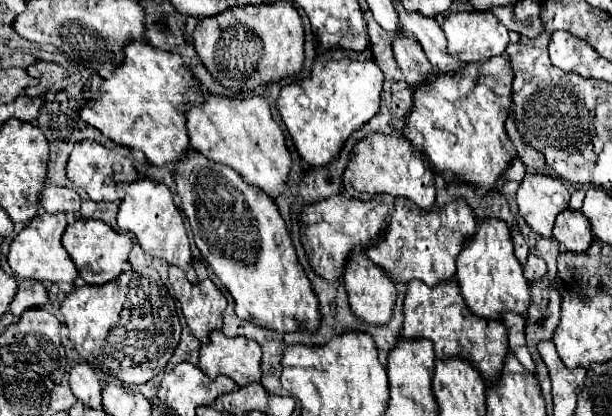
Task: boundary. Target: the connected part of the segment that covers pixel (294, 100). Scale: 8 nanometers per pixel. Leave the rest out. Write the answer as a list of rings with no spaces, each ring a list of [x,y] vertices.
[[[331,49],[317,57],[309,79],[283,87],[277,107],[301,159],[311,167],[325,167],[335,161],[351,133],[379,113],[381,87],[383,71],[375,65],[373,55],[345,49]]]

